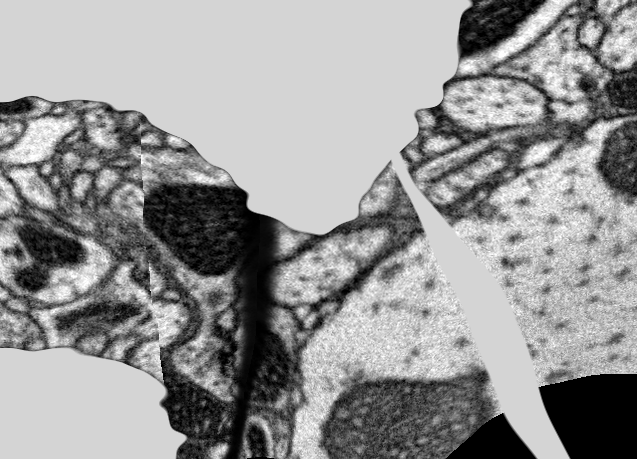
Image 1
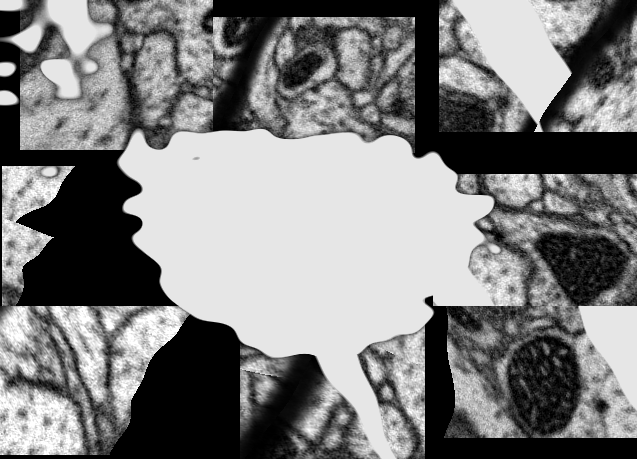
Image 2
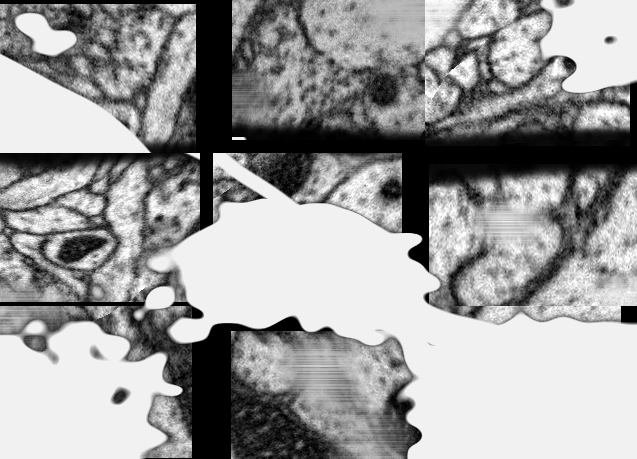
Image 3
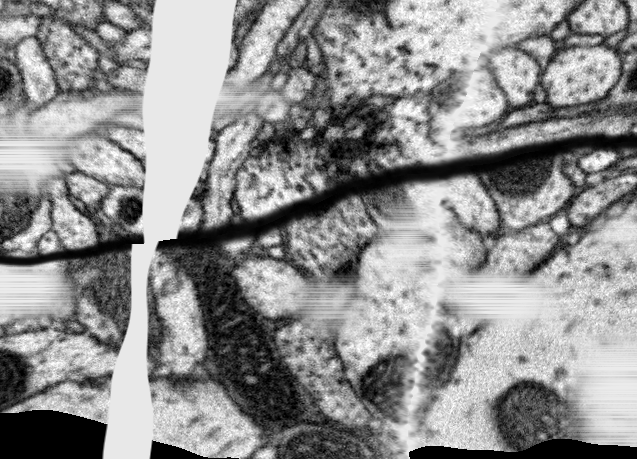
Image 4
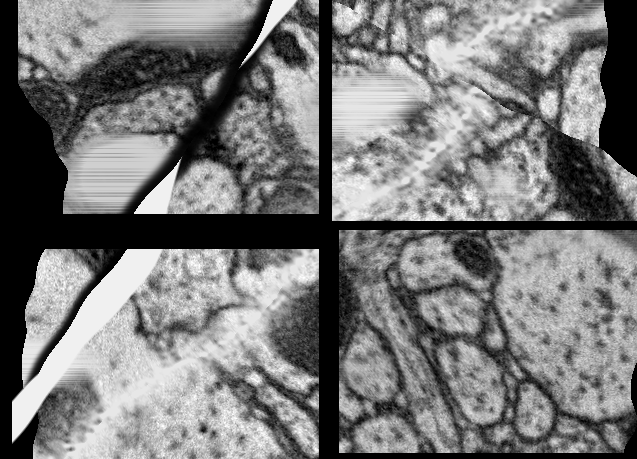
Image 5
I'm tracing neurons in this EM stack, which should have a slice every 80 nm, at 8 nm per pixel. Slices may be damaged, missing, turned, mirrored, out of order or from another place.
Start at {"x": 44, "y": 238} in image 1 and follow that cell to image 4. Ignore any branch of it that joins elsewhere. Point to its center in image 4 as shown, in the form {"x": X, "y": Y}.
{"x": 135, "y": 211}

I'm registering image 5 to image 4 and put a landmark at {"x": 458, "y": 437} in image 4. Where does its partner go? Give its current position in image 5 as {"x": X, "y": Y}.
{"x": 53, "y": 286}

